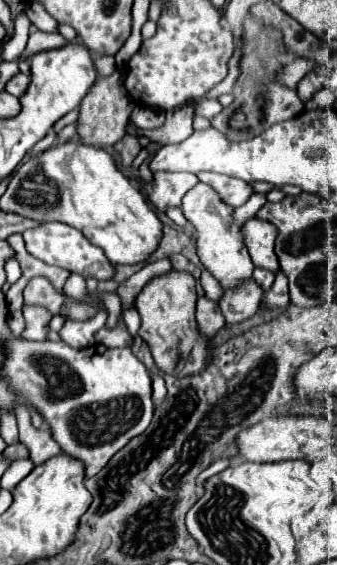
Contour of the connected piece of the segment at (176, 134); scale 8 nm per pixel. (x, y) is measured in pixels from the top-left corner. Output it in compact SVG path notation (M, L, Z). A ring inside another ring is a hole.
M185 105L185 107L177 107L175 111L167 113L165 123L159 129L151 129L151 131L141 131L133 125L127 125L127 135L131 137L147 137L149 141L157 143L159 147L169 145L169 143L179 143L185 137L189 137L193 133L193 107Z

